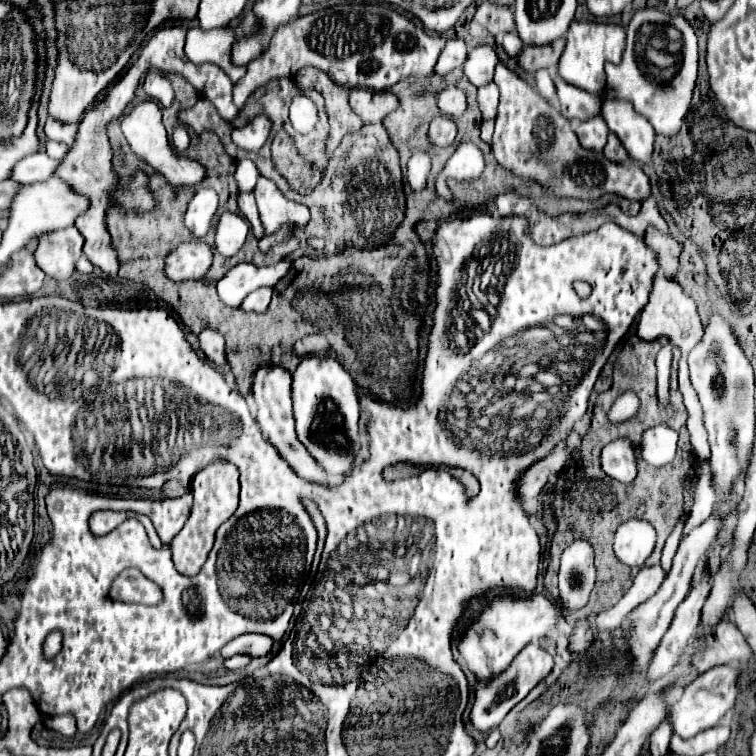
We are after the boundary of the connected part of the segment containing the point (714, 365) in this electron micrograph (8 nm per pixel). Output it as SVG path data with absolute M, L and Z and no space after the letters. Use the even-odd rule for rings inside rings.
M711 312L703 332L701 342L689 354L689 368L693 388L697 390L703 406L703 422L709 432L711 468L715 476L713 486L719 502L723 498L723 490L727 490L735 478L743 478L749 464L749 454L755 440L753 366L739 346L729 322L721 314Z

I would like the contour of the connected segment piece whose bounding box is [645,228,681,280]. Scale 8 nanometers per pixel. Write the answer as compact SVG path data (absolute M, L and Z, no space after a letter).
M649 228L645 234L645 244L649 248L653 248L653 252L657 252L657 260L659 266L663 270L663 274L671 280L677 272L677 264L679 264L679 254L681 254L681 244L673 238L673 236L665 236L655 228Z

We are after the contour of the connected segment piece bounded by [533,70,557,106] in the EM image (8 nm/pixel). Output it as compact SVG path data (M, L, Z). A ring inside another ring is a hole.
M539 70L539 72L535 72L533 76L535 76L535 80L537 80L539 94L541 94L545 100L549 100L551 104L557 106L557 90L555 90L555 82L551 80L549 72L547 72L547 70Z

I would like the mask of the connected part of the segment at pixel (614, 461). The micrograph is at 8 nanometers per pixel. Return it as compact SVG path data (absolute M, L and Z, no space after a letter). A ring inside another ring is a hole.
M625 438L609 442L601 452L601 468L607 476L631 484L637 476L637 456L633 444Z

